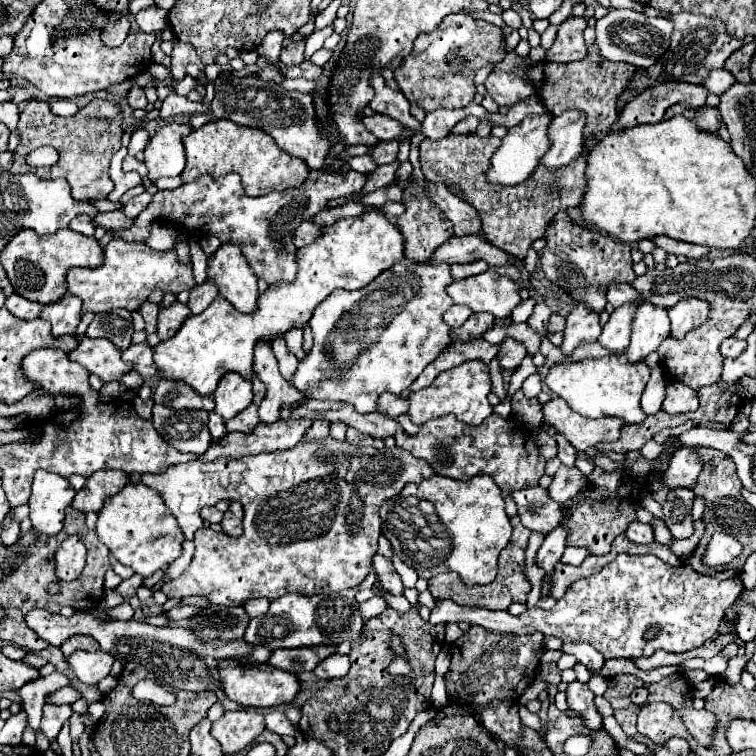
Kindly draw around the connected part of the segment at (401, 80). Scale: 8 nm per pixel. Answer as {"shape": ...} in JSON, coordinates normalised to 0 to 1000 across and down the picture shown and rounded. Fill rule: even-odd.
{"shape":[[[615,17],[591,20],[583,33],[570,44],[557,44],[549,52],[546,67],[530,81],[530,89],[522,94],[522,107],[533,126],[557,139],[562,147],[575,147],[583,142],[610,144],[626,134],[628,126],[628,97],[642,83],[665,81],[665,46],[663,38],[652,30],[626,25]],[[573,60],[573,62],[570,62]],[[575,60],[581,60],[581,70],[575,73]],[[578,75],[578,78],[573,78]]]}

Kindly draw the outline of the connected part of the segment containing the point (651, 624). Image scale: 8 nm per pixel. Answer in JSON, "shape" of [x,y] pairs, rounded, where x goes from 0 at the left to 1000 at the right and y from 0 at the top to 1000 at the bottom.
{"shape":[[[816,734],[803,750],[798,750],[790,761],[766,766],[758,771],[750,784],[737,795],[729,808],[718,808],[710,803],[697,806],[689,816],[679,816],[671,808],[647,808],[636,803],[610,803],[599,795],[581,795],[570,808],[570,827],[591,827],[618,821],[620,827],[636,827],[644,835],[657,837],[681,837],[681,840],[700,840],[700,837],[718,837],[742,845],[745,851],[753,848],[776,848],[790,861],[800,866],[800,872],[811,869],[858,869],[866,861],[888,861],[888,864],[906,864],[914,858],[927,856],[935,845],[948,837],[954,819],[959,816],[959,806],[975,792],[980,784],[980,771],[972,766],[951,769],[938,761],[925,761],[914,747],[888,750],[880,747],[866,734]]]}

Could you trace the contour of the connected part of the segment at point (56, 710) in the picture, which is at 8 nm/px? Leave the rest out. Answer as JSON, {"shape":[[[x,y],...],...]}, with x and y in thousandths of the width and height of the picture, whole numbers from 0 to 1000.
{"shape":[[[60,933],[57,938],[57,956],[54,956],[54,967],[65,975],[73,978],[83,962],[83,956],[97,946],[94,933]]]}

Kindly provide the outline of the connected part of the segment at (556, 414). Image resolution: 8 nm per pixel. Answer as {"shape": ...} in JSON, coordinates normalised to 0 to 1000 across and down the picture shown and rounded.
{"shape":[[[729,528],[718,536],[718,552],[742,570],[763,597],[776,597],[790,586],[819,581],[819,570],[827,562],[824,554],[816,552],[795,552],[779,554],[758,544],[747,528]]]}

